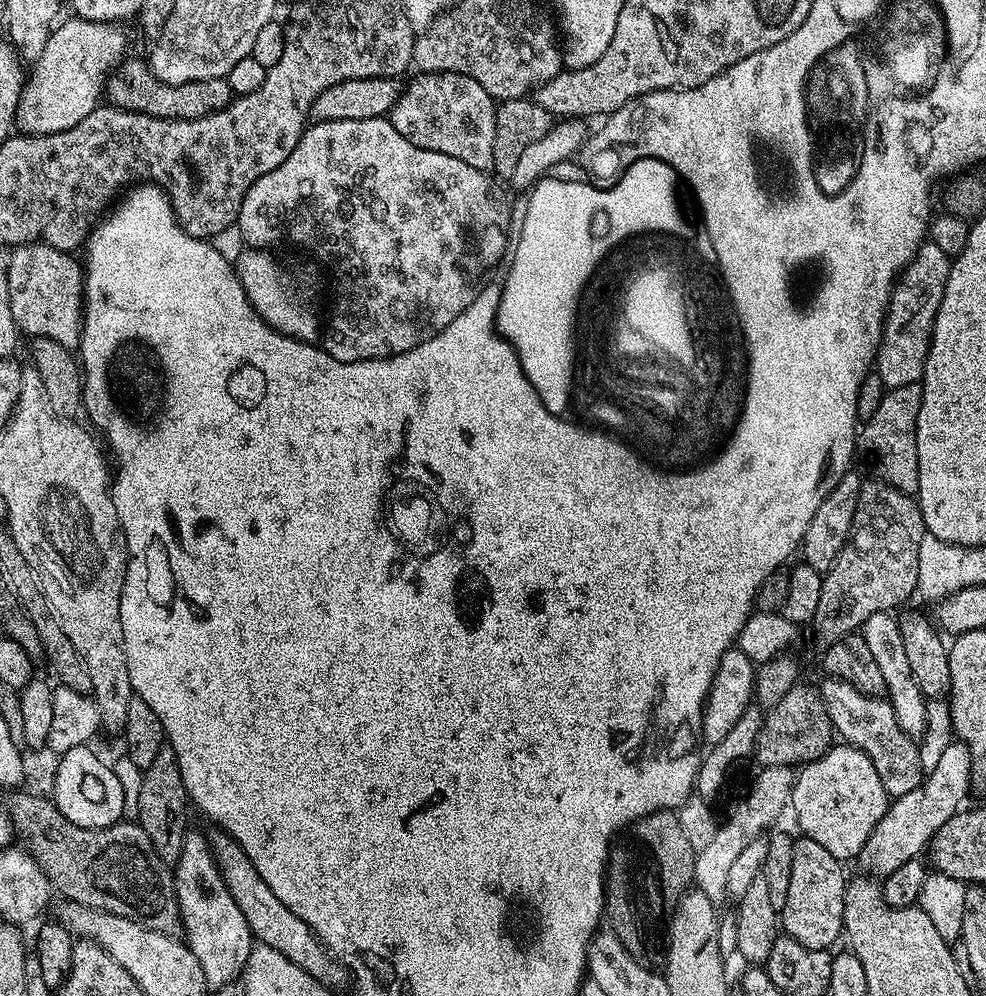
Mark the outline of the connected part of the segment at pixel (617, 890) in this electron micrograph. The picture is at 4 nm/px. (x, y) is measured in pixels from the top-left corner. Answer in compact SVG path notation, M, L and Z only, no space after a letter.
M672 810L629 824L609 851L606 920L622 946L646 968L660 970L668 962L668 930L680 899L693 887L696 854Z

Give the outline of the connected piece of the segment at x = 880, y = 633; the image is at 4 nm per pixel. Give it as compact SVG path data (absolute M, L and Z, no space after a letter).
M889 612L872 614L860 629L860 635L886 681L885 693L899 726L912 739L921 739L926 728L925 706L928 700L910 671L906 649L902 645L899 621Z

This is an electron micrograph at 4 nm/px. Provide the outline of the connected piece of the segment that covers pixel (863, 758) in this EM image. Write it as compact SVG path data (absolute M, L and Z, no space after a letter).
M843 742L829 748L825 756L799 769L792 786L790 812L796 815L796 824L803 835L819 842L841 862L859 857L870 834L882 822L890 803L888 792L874 770L867 752Z

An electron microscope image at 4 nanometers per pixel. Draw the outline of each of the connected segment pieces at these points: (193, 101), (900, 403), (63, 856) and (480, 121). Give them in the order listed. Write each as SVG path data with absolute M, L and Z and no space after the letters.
M125 58L106 81L106 100L111 107L167 120L197 120L221 112L234 99L227 79L206 78L202 82L162 82L148 67L147 59Z
M917 382L910 386L898 386L887 389L881 405L870 419L863 421L858 428L858 448L861 453L872 459L876 467L875 475L885 480L890 486L898 490L915 494L918 490L918 442L916 441L916 427L918 426L918 410L922 406L922 383Z
M12 790L7 793L6 807L8 817L12 820L13 833L19 839L21 836L22 839L28 840L27 852L36 859L36 864L48 876L55 891L57 888L66 896L64 898L73 904L128 918L150 930L172 934L181 927L173 873L169 865L160 863L150 838L146 838L146 830L142 830L139 823L121 822L111 824L108 828L74 826L74 822L67 820L47 795L31 796L28 792L20 791L24 790Z
M420 72L409 84L403 85L390 119L394 130L398 130L402 138L414 142L414 146L450 154L450 158L459 158L466 166L474 166L474 170L491 173L497 107L497 101L466 74Z

